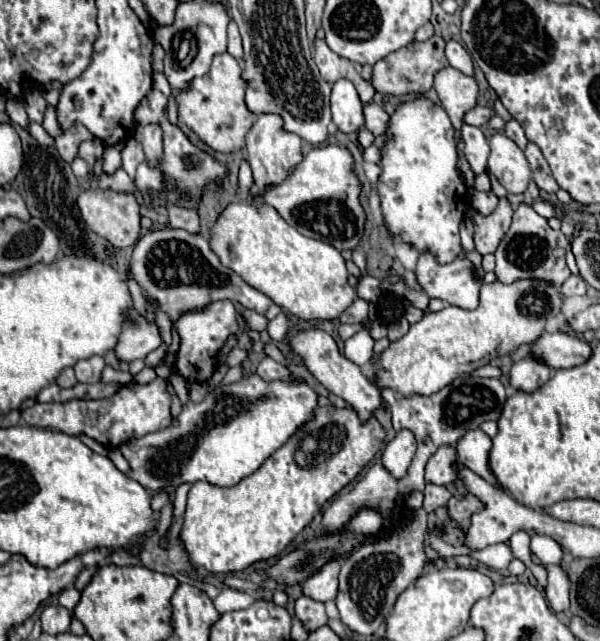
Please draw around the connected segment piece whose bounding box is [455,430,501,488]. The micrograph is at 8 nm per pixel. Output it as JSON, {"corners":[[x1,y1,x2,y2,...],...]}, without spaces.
{"corners":[[469,430,459,442,457,442,457,454,459,460,473,470,475,474,479,474,483,480,487,480,489,484,493,484,495,488,501,488,497,478,493,476,491,468,489,468,489,450,491,450,491,438,483,432,483,430]]}

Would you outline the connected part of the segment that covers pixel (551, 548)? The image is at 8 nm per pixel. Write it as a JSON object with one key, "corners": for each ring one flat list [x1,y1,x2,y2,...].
{"corners":[[531,536,531,552,541,560,543,566,549,566,549,564,559,564,561,558,563,558,563,550,561,546,549,538,549,536]]}

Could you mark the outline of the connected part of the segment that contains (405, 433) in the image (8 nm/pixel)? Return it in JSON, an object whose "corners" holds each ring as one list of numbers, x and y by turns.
{"corners":[[399,430,397,436,391,442,387,442,387,448,381,456,381,466,393,478,399,480,401,476,405,476,405,472,411,464,411,458,415,454,415,448,417,448,415,436,409,430]]}

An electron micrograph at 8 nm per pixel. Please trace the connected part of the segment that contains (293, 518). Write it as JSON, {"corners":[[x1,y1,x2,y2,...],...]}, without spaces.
{"corners":[[319,406,313,420,305,422,279,450,275,450,257,472,243,478,231,488,217,488,205,480,191,486,187,498,187,512,181,526,181,540,191,556,193,566,205,566,209,572,227,574,239,572,257,560,277,556,321,510,321,504,331,500,343,486,347,486,365,464,379,452,385,442,385,430,375,416,361,422,353,408]]}

